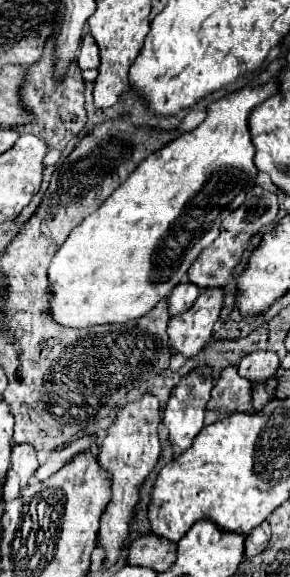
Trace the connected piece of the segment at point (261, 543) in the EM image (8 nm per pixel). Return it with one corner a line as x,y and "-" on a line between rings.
264,521
262,525
258,525
258,529
252,529
246,535
246,551
244,551
244,555
254,557
254,555
262,553
266,549
268,541
270,541
270,525
268,525
268,521

